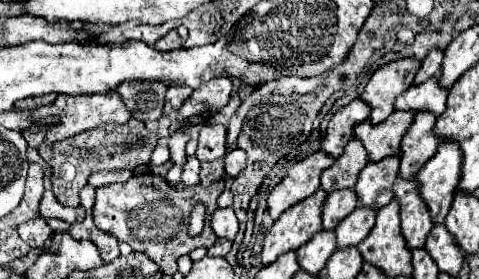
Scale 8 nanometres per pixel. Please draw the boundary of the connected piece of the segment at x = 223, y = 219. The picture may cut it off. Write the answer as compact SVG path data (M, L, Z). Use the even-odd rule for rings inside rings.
M217 208L211 216L211 228L219 238L233 240L237 230L239 230L237 216L235 216L233 208Z

